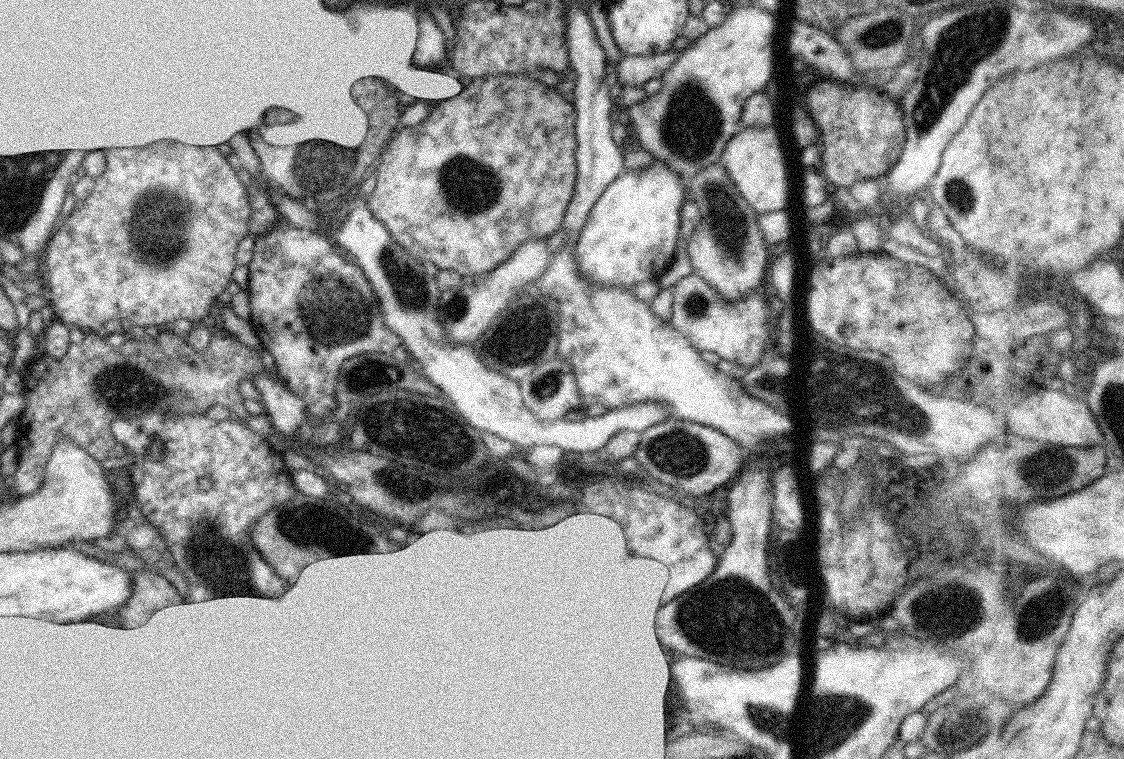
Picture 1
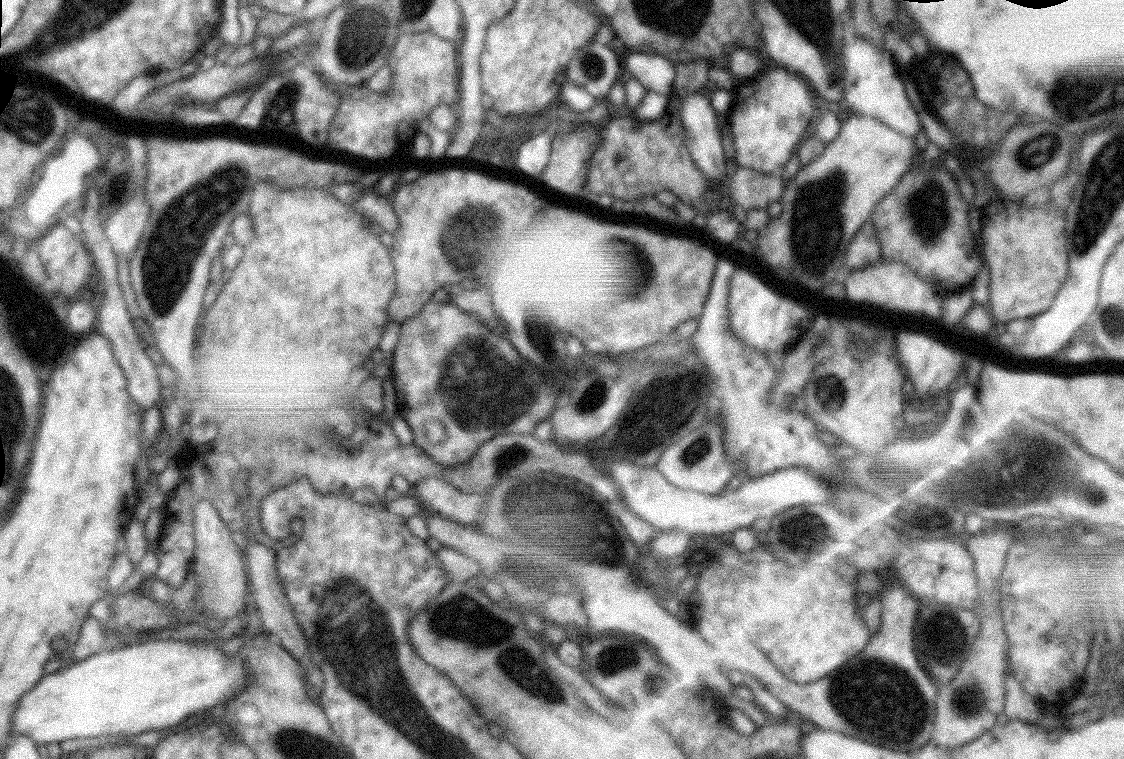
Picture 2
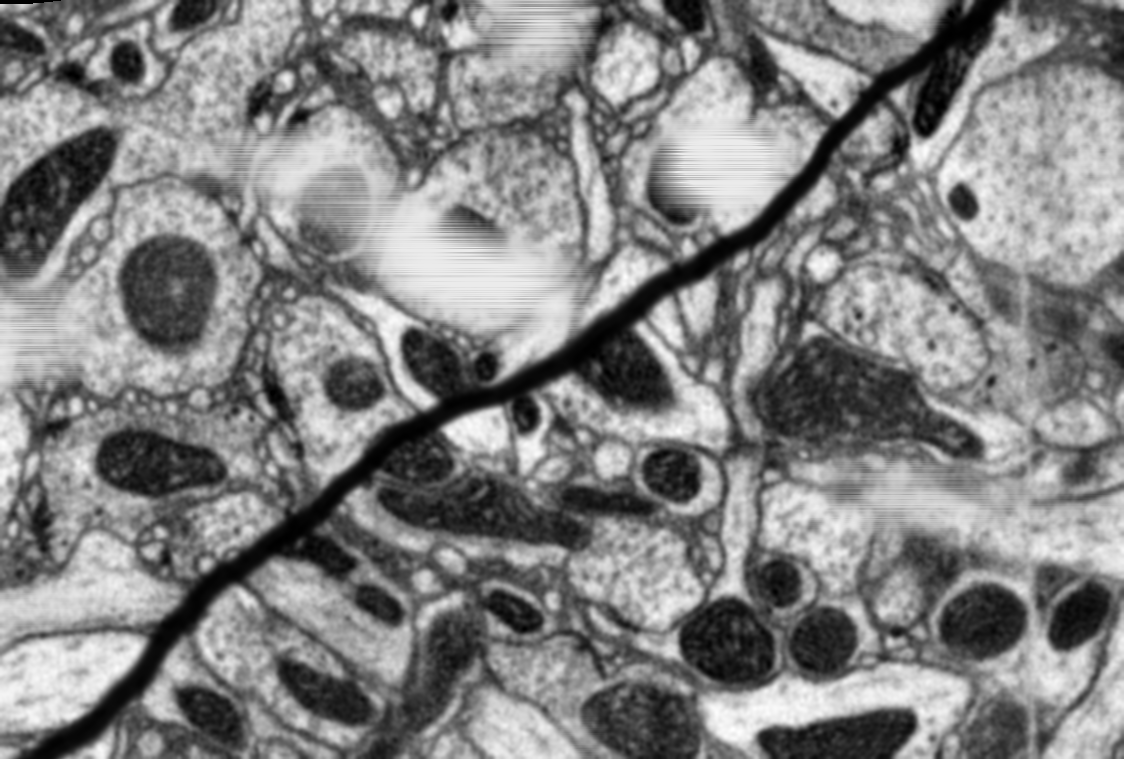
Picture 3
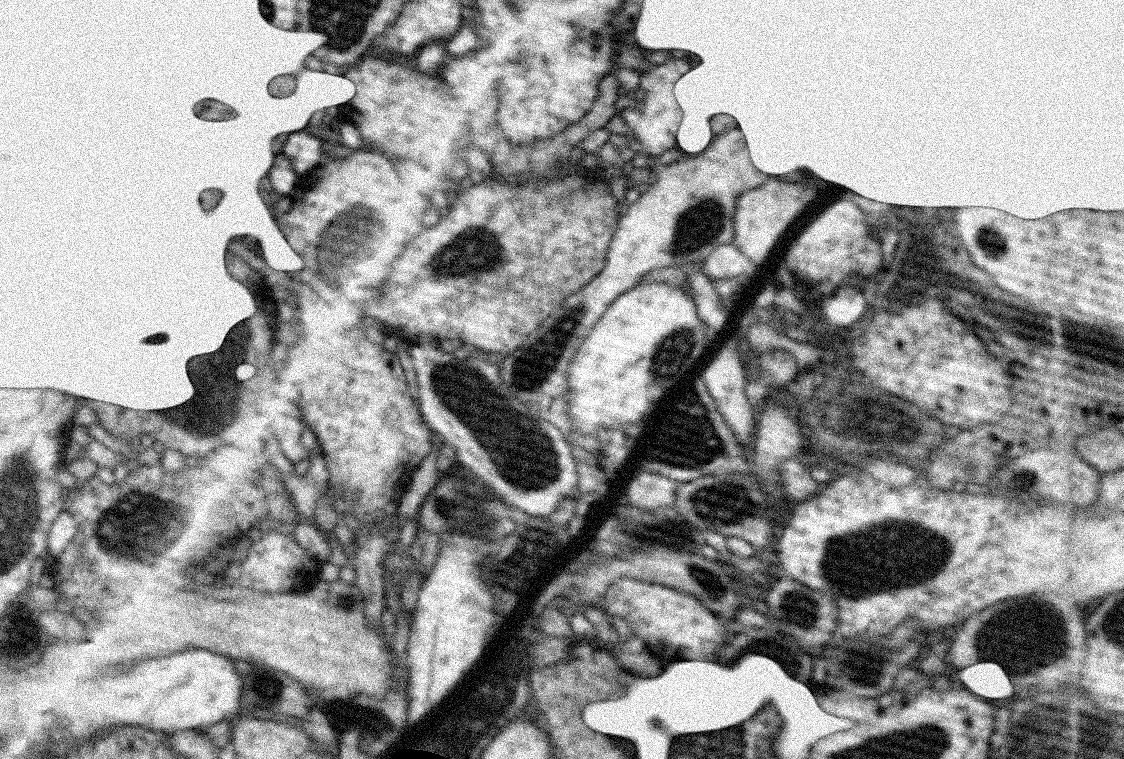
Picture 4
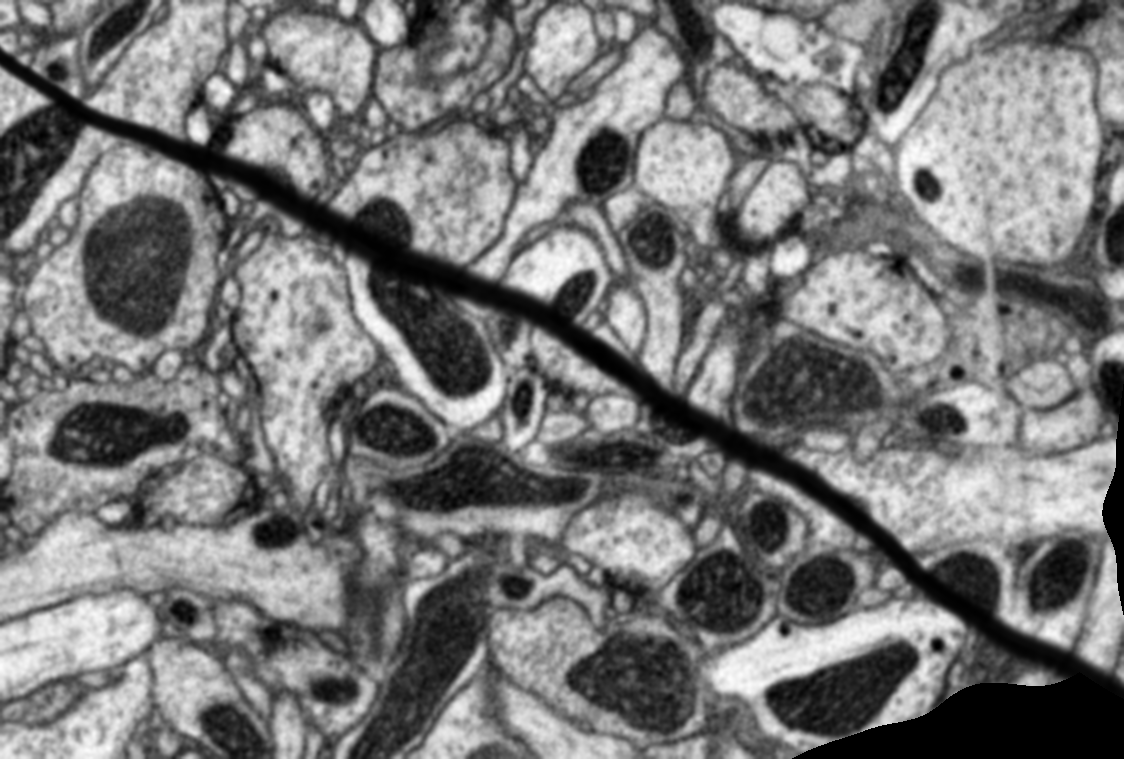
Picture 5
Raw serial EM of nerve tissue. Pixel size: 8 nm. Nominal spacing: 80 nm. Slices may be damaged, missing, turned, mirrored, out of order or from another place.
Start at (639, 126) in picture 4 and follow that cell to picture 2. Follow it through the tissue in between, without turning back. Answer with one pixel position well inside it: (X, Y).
(769, 115)

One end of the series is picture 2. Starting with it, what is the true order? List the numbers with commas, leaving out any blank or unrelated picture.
2, 1, 3, 5, 4

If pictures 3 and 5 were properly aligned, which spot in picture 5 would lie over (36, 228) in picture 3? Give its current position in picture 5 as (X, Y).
(2, 210)

